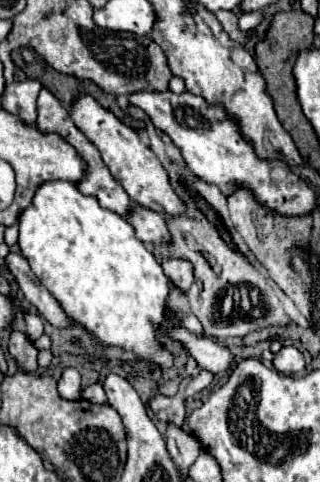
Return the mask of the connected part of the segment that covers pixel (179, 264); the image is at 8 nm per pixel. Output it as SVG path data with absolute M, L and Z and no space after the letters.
M167 258L161 262L167 278L183 292L187 294L191 282L193 282L193 266L191 262L187 260L173 260L173 258Z

